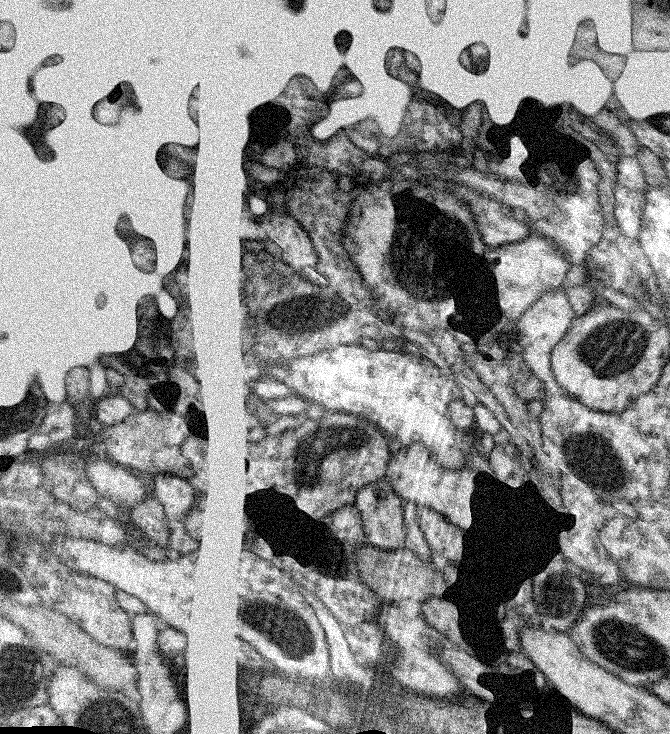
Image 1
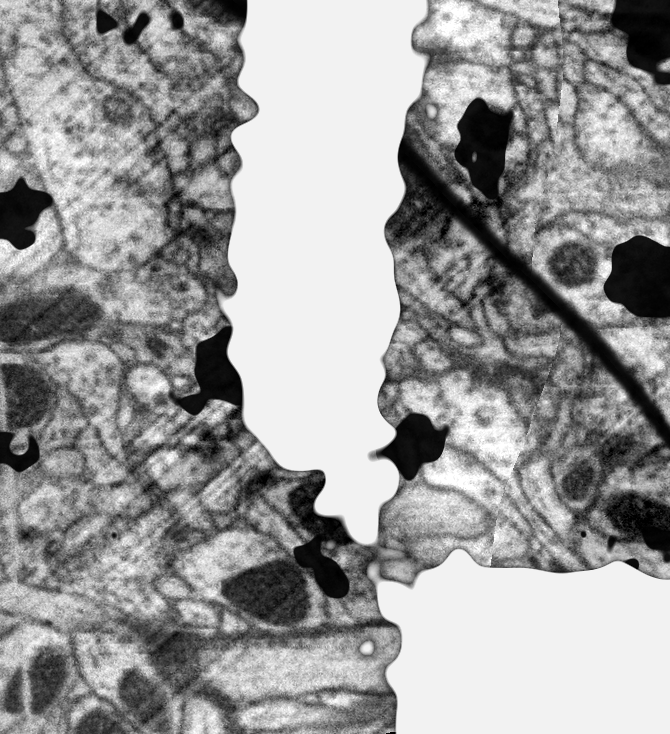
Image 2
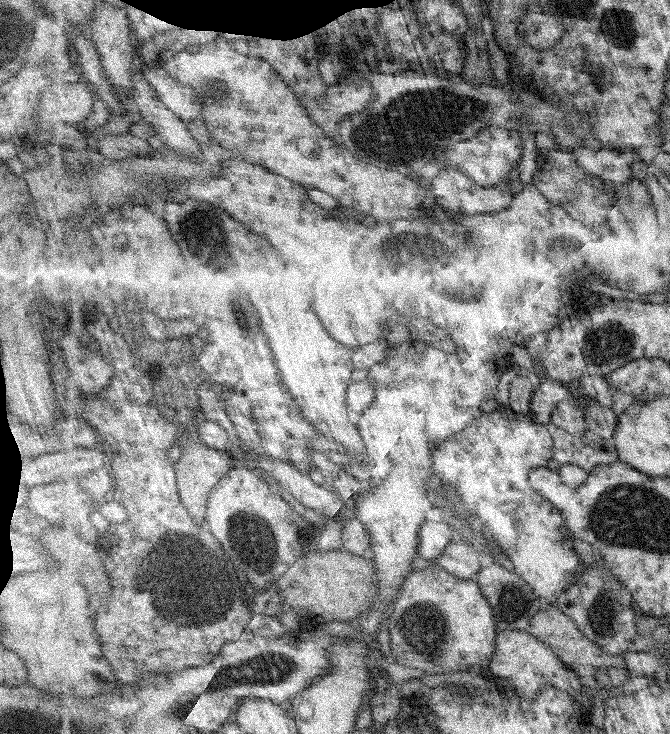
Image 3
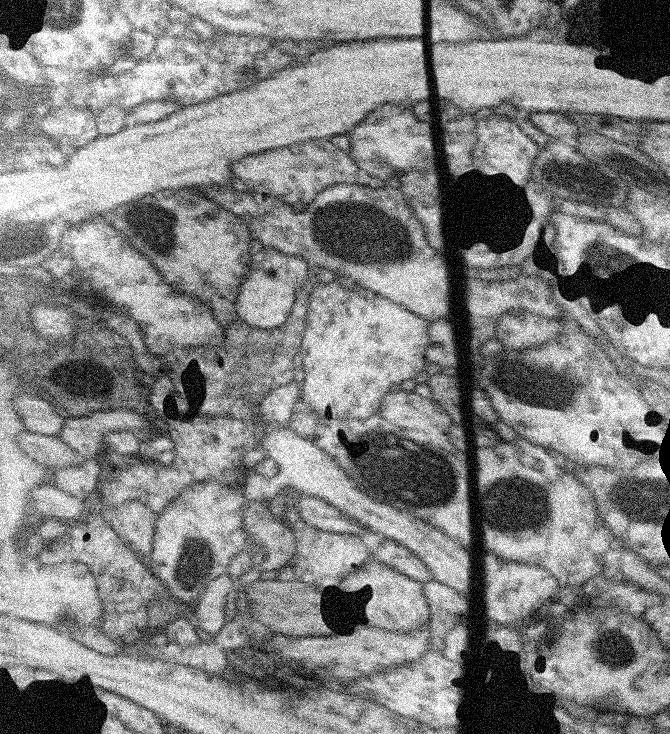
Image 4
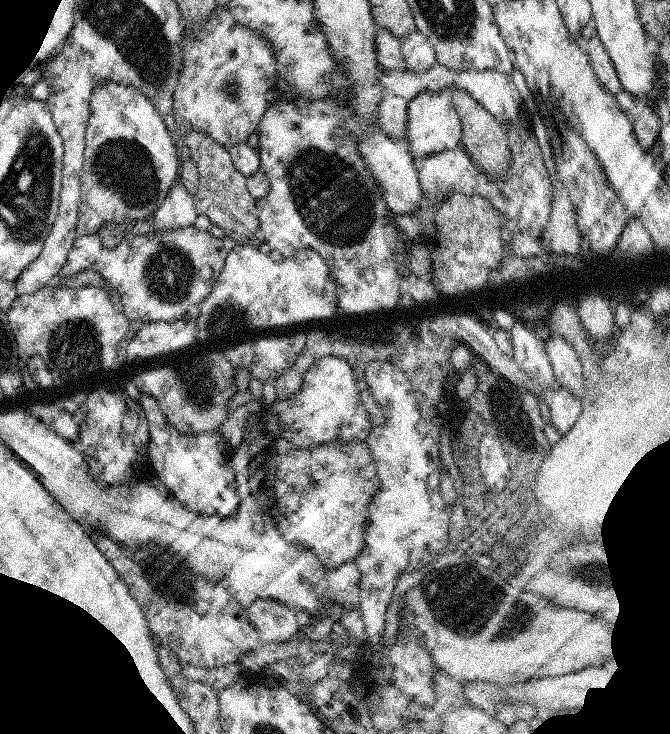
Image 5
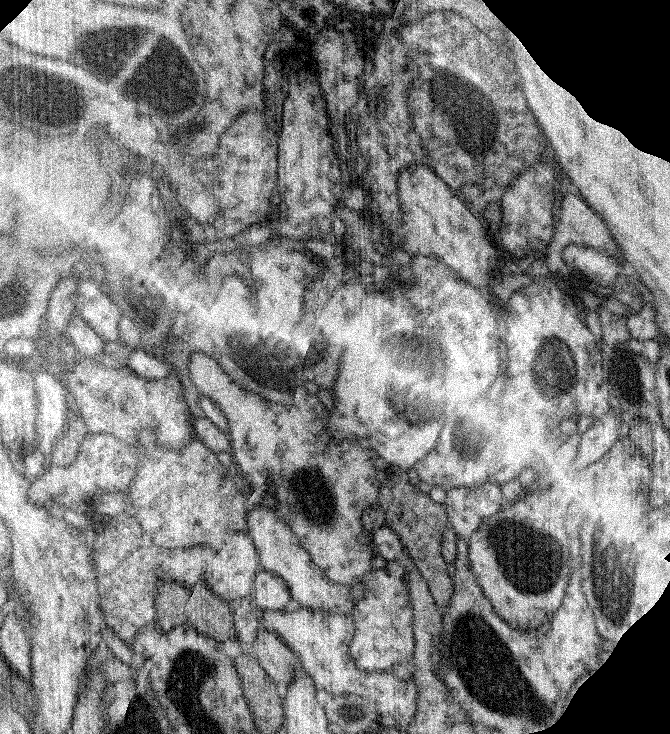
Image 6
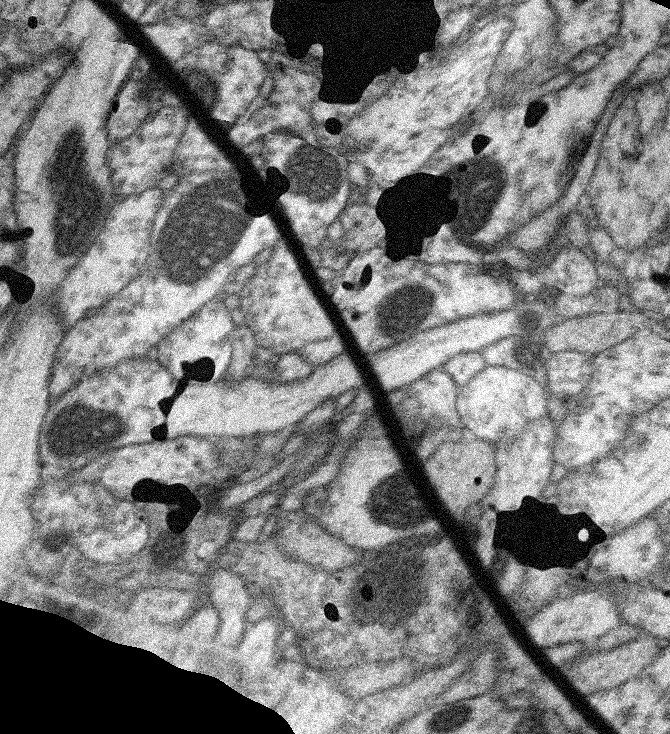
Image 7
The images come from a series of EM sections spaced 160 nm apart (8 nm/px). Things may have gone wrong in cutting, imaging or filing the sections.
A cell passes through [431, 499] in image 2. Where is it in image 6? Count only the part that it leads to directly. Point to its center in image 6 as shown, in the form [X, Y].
[209, 614]

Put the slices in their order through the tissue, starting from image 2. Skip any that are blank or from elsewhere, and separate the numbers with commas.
2, 1, 6, 5, 4, 7, 3

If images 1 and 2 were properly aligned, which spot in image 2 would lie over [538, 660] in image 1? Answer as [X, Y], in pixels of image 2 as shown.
[557, 543]

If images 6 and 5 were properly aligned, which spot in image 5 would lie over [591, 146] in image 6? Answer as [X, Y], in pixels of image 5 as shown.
[46, 537]

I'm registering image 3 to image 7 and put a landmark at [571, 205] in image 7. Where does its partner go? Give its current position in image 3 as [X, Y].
[664, 617]

